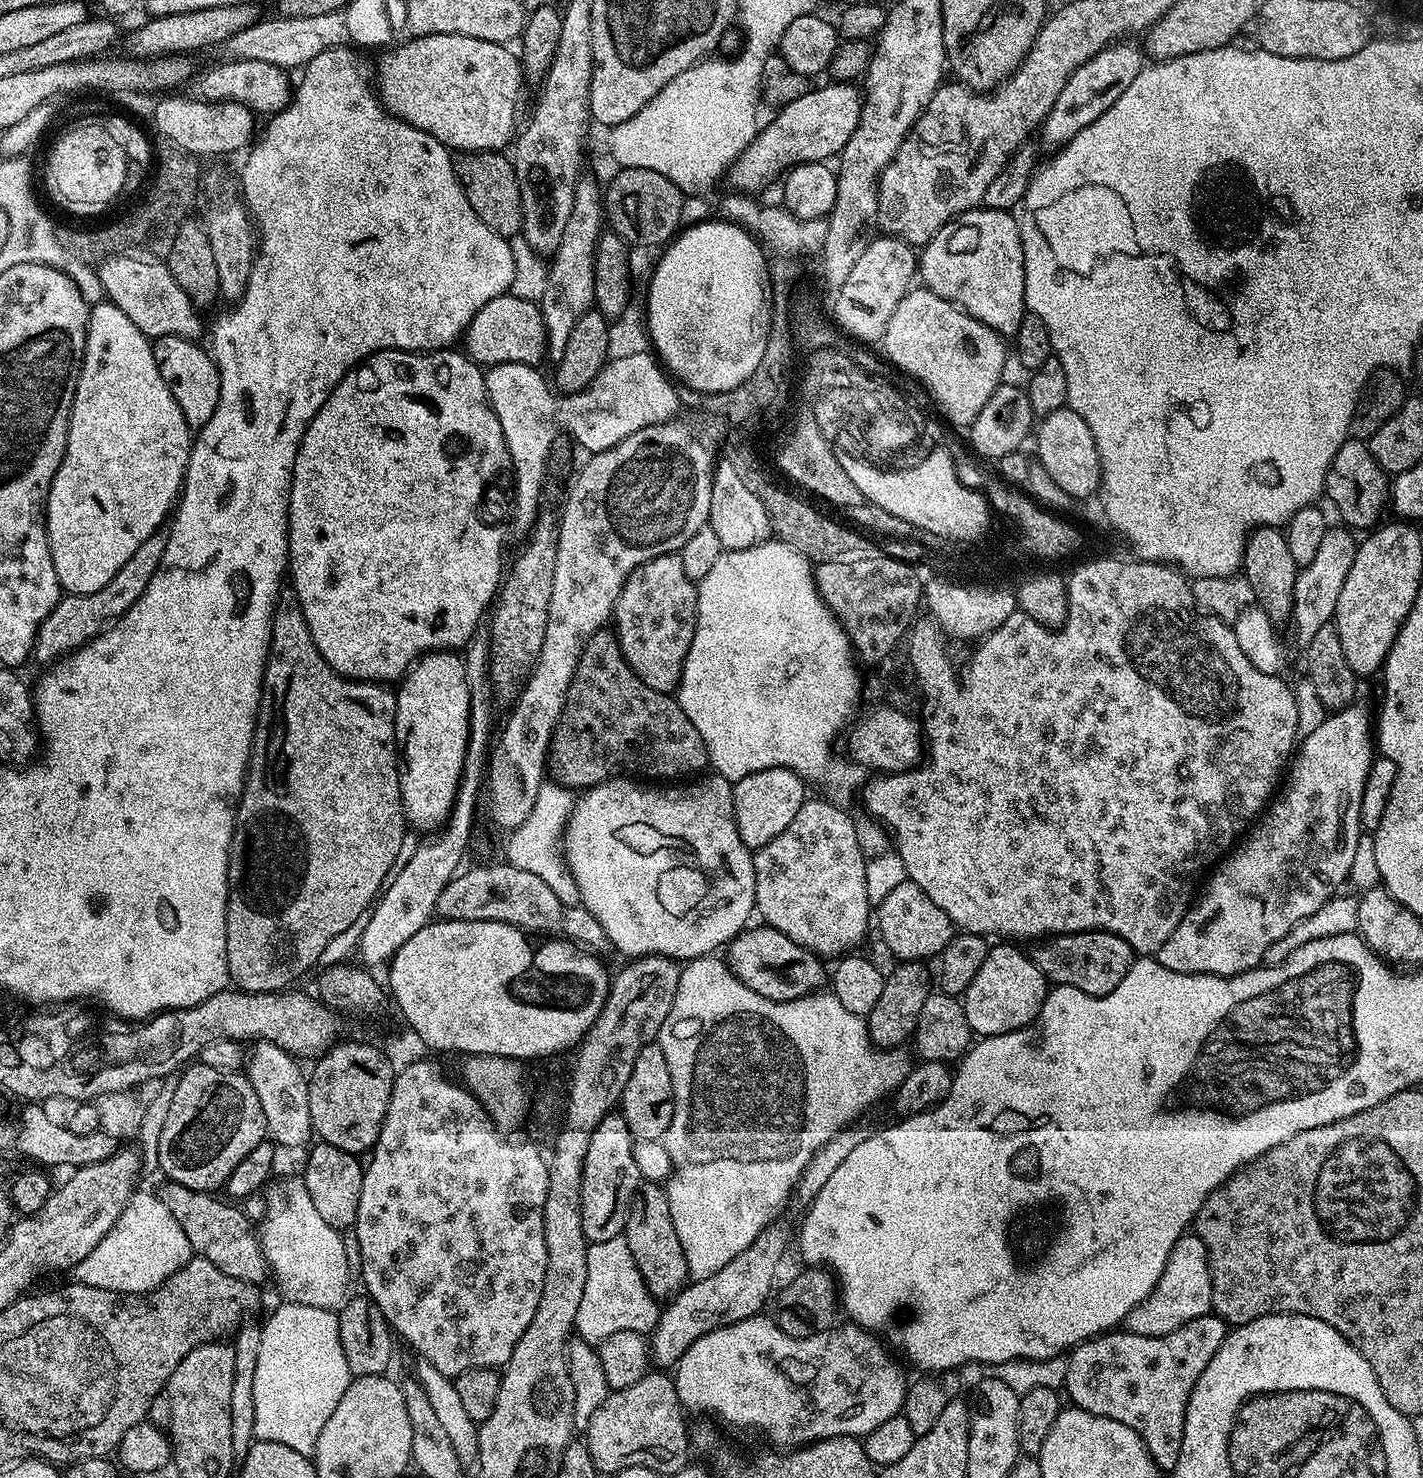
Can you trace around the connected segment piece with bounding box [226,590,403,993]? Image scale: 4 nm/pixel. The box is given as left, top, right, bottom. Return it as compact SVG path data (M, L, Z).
M291 590L281 591L280 596L276 600L274 606L274 614L272 615L272 641L268 647L268 661L264 667L264 689L262 690L262 698L260 699L260 714L256 722L256 736L252 739L252 756L248 759L248 779L244 782L244 793L240 796L240 806L236 810L236 828L232 832L232 848L228 851L228 909L226 910L226 962L228 963L228 975L231 983L242 992L278 992L287 989L295 982L299 976L304 976L312 967L321 963L321 956L326 944L334 938L336 934L340 934L342 930L346 930L348 926L360 914L369 911L370 905L379 897L382 889L385 887L386 881L393 875L392 867L394 860L398 855L398 848L402 844L403 836L400 835L400 820L300 820L300 696L389 696L393 693L391 687L385 686L380 682L361 682L359 680L350 680L347 676L340 676L328 665L326 658L322 658L322 654L318 654L318 646L314 646L314 638L310 638L310 626L306 626L306 618L302 614L302 606L298 602L295 592Z

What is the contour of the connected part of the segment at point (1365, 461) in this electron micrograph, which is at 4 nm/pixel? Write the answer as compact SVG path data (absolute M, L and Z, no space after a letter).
M1349 438L1340 447L1328 471L1326 496L1332 499L1337 514L1349 529L1372 530L1381 523L1380 515L1390 504L1390 476L1378 466L1365 441Z

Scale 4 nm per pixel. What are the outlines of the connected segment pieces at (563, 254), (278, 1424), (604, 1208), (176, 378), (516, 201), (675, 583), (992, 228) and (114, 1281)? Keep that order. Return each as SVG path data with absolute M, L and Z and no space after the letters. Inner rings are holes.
M588 174L581 175L576 181L574 190L574 210L570 210L570 219L566 222L566 230L562 230L562 242L558 242L558 250L550 257L550 267L546 278L546 291L538 301L542 322L546 330L546 352L553 361L560 361L566 350L566 338L570 338L570 330L574 330L574 322L582 318L584 312L589 311L594 304L594 250L600 237L605 221L604 206L602 203L602 184Z
M284 1302L281 1305L281 1308L273 1310L272 1317L268 1321L263 1321L260 1330L262 1347L260 1347L258 1353L258 1367L254 1369L254 1437L257 1440L282 1442L282 1446L290 1446L290 1450L298 1450L298 1454L311 1457L316 1451L318 1434L322 1434L322 1426L326 1426L326 1418L330 1418L330 1414L334 1414L334 1406L338 1406L338 1402L342 1402L342 1394L346 1394L350 1383L350 1373L346 1366L346 1354L342 1350L342 1342L338 1334L340 1318L335 1311L318 1310L318 1306L302 1306L291 1302Z
M620 1114L604 1116L590 1138L582 1170L582 1230L589 1244L610 1242L610 1238L623 1233L628 1212L632 1208L632 1199L636 1197L636 1190L642 1183L640 1167L634 1160L633 1143L634 1137L630 1134L623 1115Z
M161 336L152 346L158 370L162 374L162 382L170 386L170 394L174 394L178 410L182 410L189 428L193 430L199 430L206 426L206 422L210 422L214 406L218 406L220 397L220 375L216 369L216 361L212 359L207 347L199 348L200 346L195 340L177 336Z
M503 151L498 152L456 152L452 165L460 185L464 187L474 214L499 236L511 238L522 232L522 198L518 190L516 168Z
M673 554L638 566L618 594L614 609L616 641L634 674L638 674L650 690L672 694L680 683L690 642L694 642L696 590L697 585L682 567L682 558Z
M983 206L974 207L969 212L963 212L961 216L955 216L950 222L946 222L946 226L942 226L938 230L938 234L934 234L934 238L930 238L930 242L923 245L918 256L918 276L919 279L924 279L921 280L923 287L929 288L931 292L942 298L946 298L951 304L957 304L963 312L978 318L978 322L990 326L1005 338L1015 337L1018 326L1026 315L1024 306L1024 251L1022 250L1022 238L1020 237L1020 224L1012 216L1014 215L1011 211L1000 212L998 209L988 209Z
M137 1191L128 1199L128 1205L122 1210L118 1222L109 1230L104 1238L82 1262L74 1269L75 1279L86 1286L94 1286L111 1292L122 1292L125 1294L139 1294L141 1292L155 1292L161 1284L168 1283L168 1279L187 1260L192 1259L194 1253L186 1234L182 1234L182 1226L174 1222L174 1214L170 1214L167 1206L160 1201L159 1195L148 1192Z

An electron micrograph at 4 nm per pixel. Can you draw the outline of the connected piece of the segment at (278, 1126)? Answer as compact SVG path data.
M257 1040L251 1047L252 1052L250 1048L250 1055L246 1060L246 1075L250 1086L254 1086L254 1094L258 1094L258 1102L262 1102L268 1136L281 1149L300 1148L304 1143L307 1145L313 1139L314 1133L310 1122L308 1076L305 1069L304 1072L300 1069L301 1061L265 1040Z

